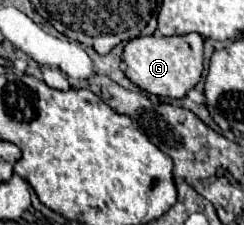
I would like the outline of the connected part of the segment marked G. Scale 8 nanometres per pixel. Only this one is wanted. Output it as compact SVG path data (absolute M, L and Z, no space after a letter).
M139 36L127 42L123 58L127 62L127 78L141 90L161 98L185 98L203 74L203 36Z

